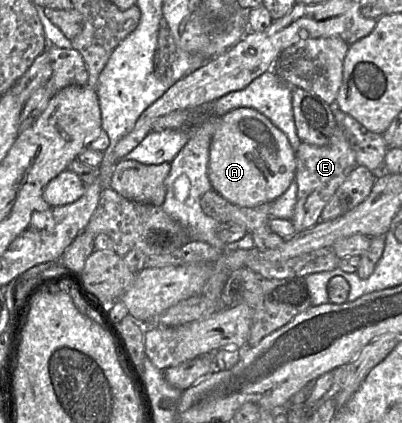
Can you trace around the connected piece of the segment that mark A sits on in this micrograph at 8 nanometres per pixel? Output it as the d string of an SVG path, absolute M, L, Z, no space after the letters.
M238 108L220 118L209 148L208 178L212 189L240 207L272 203L295 180L296 152L287 136L252 108Z

